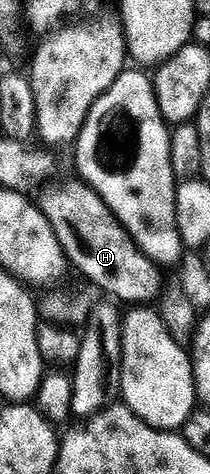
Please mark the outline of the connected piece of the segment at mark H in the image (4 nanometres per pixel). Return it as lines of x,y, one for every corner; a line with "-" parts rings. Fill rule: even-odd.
77,178
65,180
61,184
61,196
45,196
39,200
39,207
52,222
66,261
72,267
74,264
94,289
102,288
107,295
129,304
125,306
149,306
160,297
163,291
162,269
151,257
143,254
94,188

